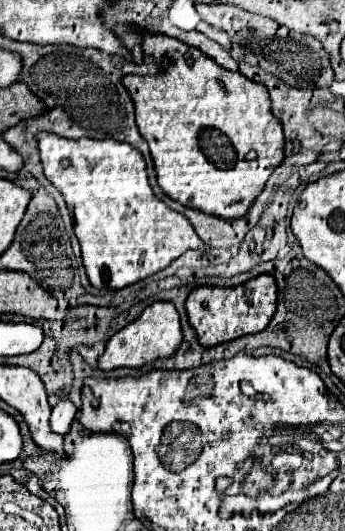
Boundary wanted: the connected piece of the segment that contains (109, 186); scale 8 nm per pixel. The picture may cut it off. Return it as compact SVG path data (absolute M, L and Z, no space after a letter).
M38 133L38 149L44 165L44 175L62 191L70 213L74 215L74 233L82 247L82 263L88 275L88 281L96 289L124 289L132 283L138 283L160 269L168 267L188 249L204 251L206 245L194 233L194 227L186 217L172 211L164 201L160 201L146 173L146 161L142 153L114 139L66 139L50 133Z

